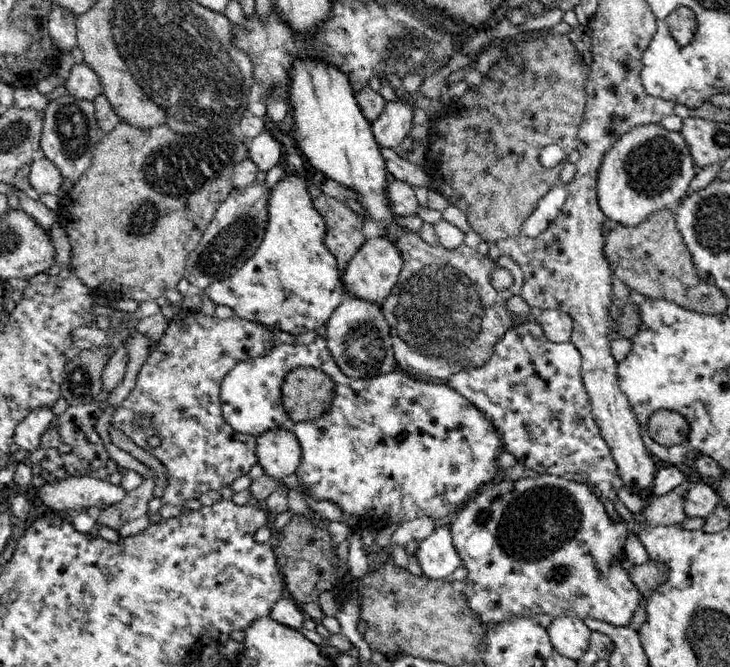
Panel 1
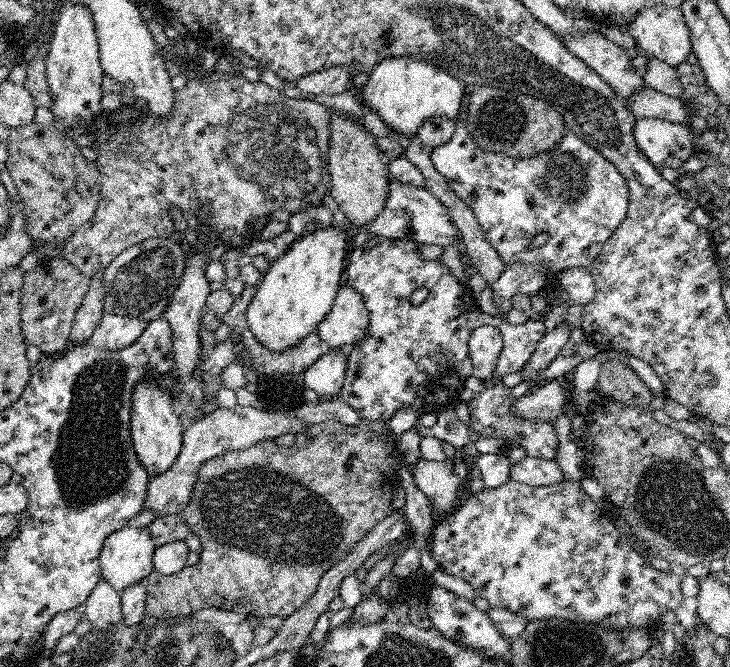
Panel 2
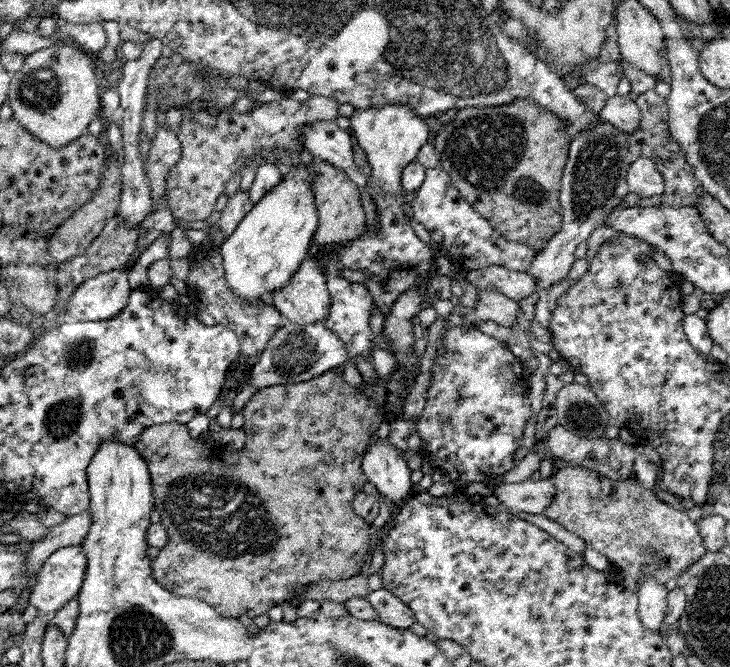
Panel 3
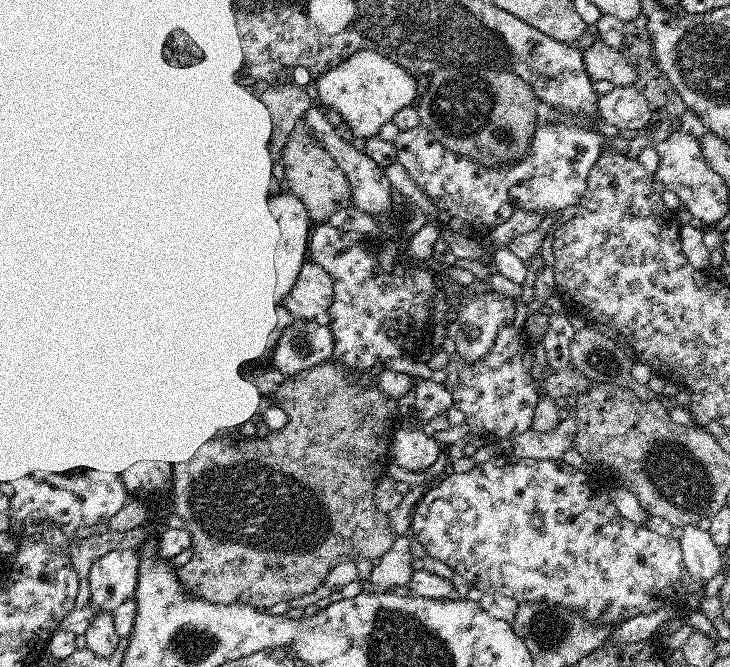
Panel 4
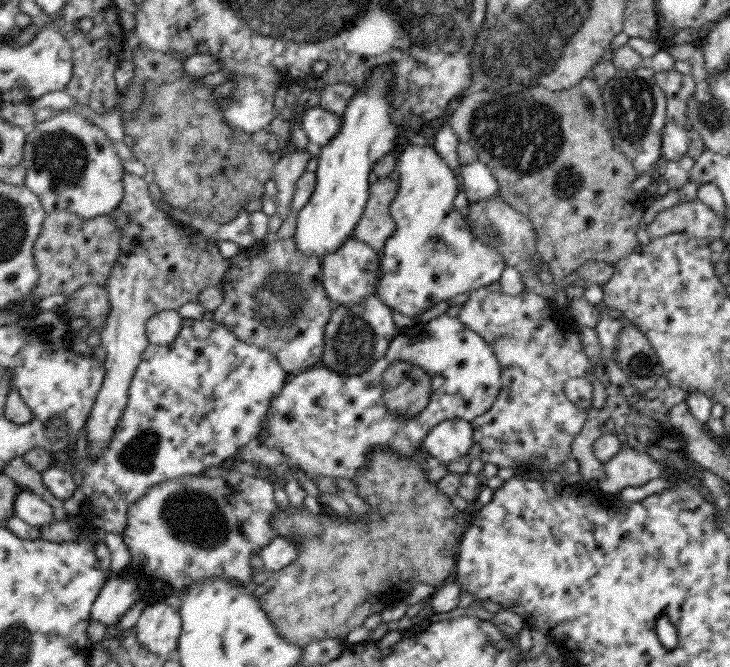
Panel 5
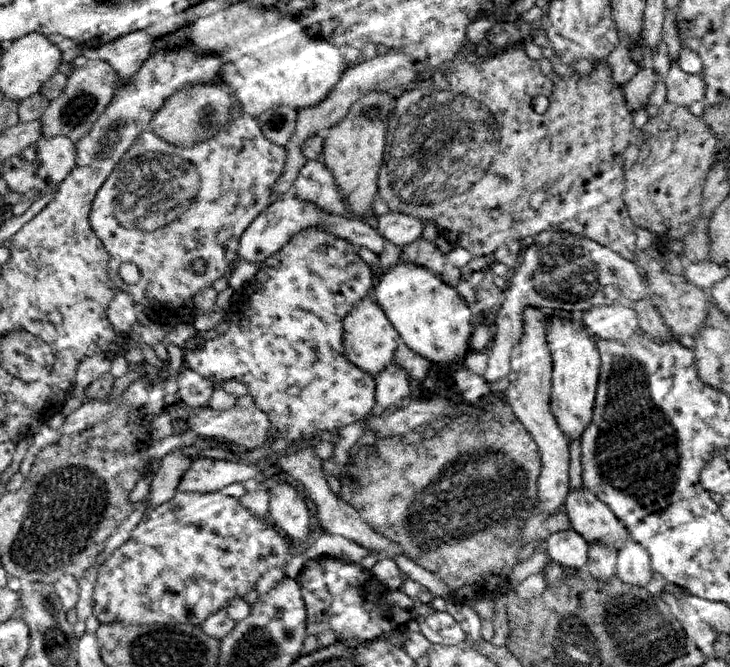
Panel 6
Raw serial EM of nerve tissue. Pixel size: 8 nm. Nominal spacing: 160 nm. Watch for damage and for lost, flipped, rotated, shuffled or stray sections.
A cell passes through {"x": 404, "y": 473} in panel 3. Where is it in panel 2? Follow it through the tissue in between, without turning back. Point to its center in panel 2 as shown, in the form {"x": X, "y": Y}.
{"x": 437, "y": 480}

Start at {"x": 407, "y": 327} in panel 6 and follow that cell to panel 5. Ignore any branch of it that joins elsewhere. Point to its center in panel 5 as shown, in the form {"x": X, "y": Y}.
{"x": 328, "y": 219}

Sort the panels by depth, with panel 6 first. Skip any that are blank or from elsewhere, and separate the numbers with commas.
6, 2, 4, 3, 5, 1

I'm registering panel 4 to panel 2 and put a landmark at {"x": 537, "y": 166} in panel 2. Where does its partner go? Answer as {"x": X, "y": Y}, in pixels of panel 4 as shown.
{"x": 506, "y": 141}

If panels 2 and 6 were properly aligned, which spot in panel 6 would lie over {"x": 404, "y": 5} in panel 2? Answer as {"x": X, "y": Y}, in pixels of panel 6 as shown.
{"x": 299, "y": 6}

